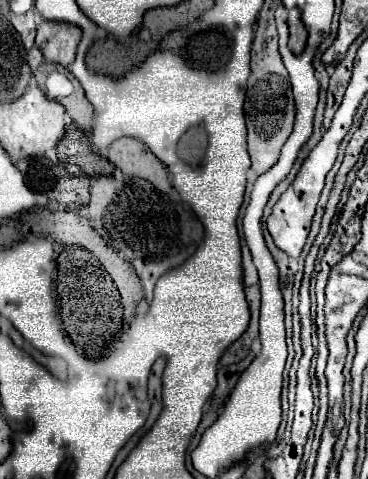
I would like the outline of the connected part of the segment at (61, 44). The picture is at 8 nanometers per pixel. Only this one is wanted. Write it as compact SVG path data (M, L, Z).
M43 20L37 28L35 46L41 50L47 62L63 64L67 68L75 60L75 50L79 46L79 40L81 40L81 30L77 26Z

